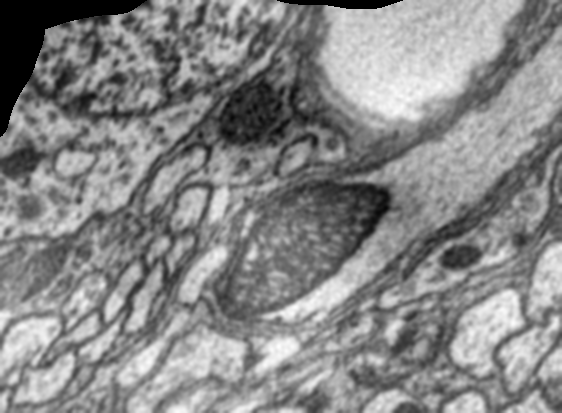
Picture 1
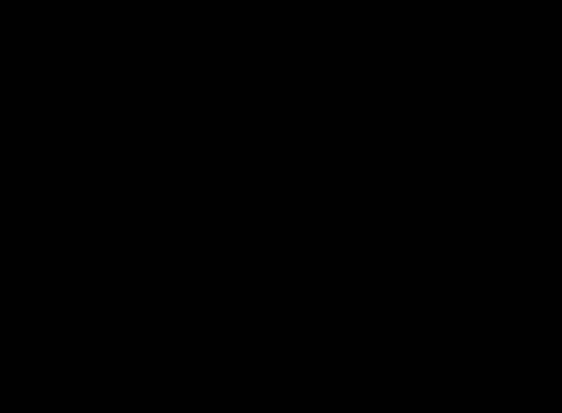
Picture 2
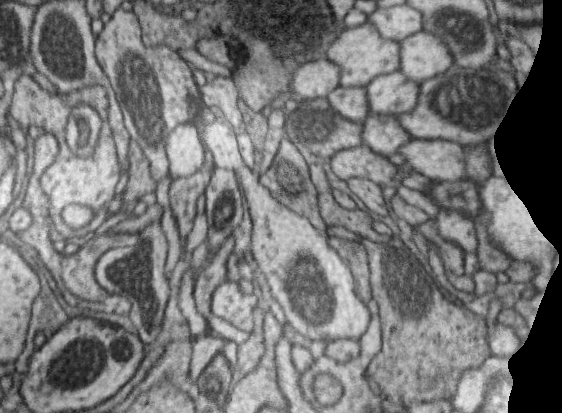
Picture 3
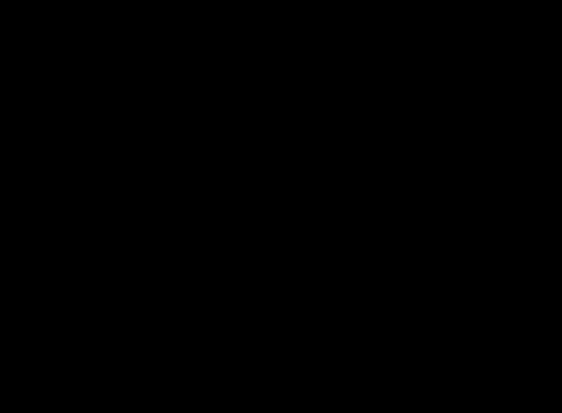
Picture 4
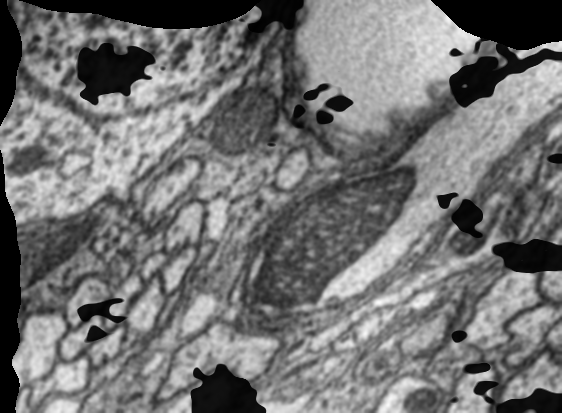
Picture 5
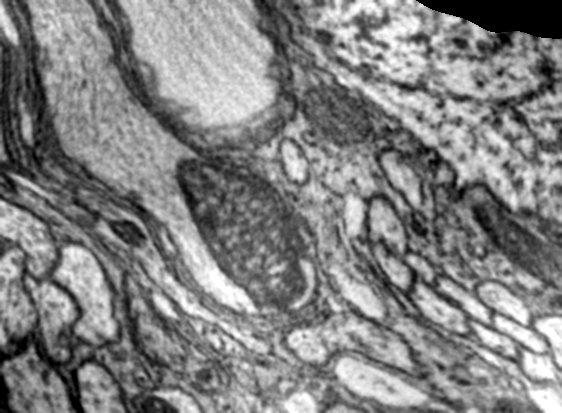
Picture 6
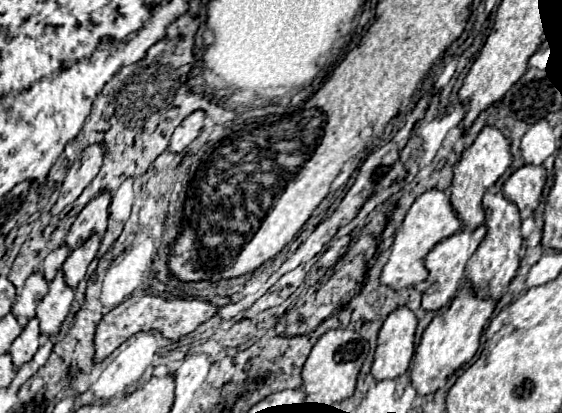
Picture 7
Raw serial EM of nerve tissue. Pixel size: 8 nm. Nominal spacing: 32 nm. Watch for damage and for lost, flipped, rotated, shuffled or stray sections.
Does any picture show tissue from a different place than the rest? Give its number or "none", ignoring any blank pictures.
3

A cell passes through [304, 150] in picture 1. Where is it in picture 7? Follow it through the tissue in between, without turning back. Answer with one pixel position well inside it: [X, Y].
[187, 132]

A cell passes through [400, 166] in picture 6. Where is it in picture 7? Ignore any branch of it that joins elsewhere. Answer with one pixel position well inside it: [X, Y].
[89, 163]

